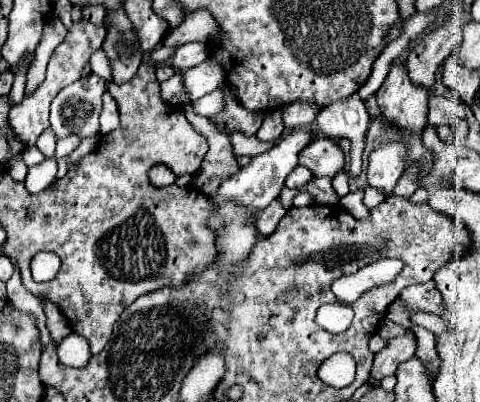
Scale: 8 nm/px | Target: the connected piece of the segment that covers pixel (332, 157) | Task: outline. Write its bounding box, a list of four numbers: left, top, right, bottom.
[298,137,344,177]

